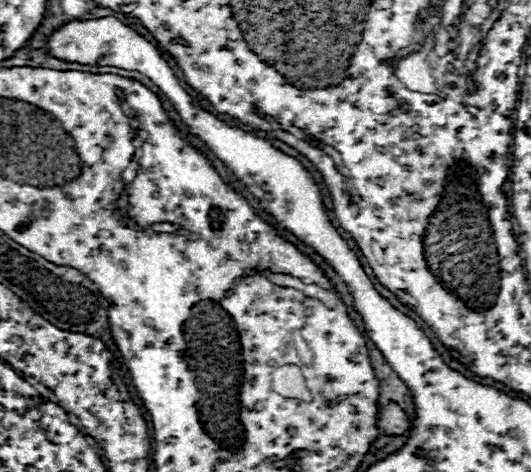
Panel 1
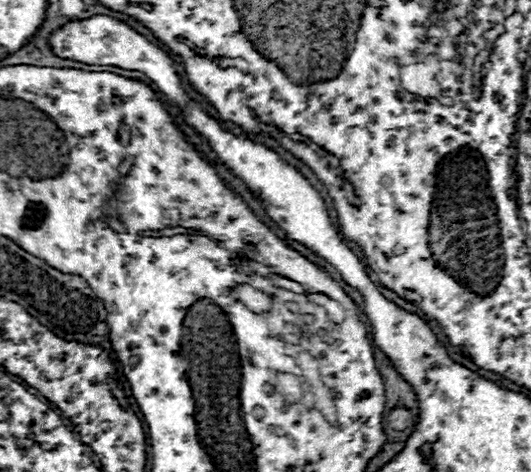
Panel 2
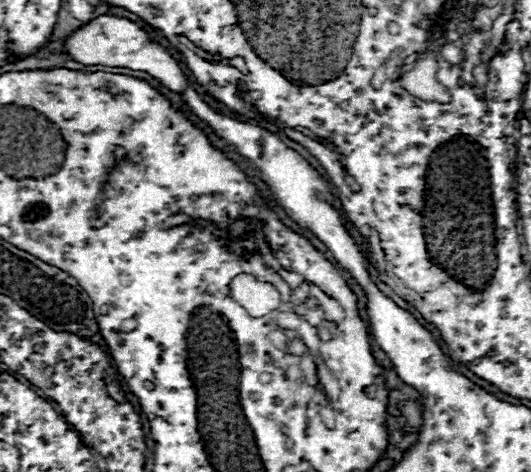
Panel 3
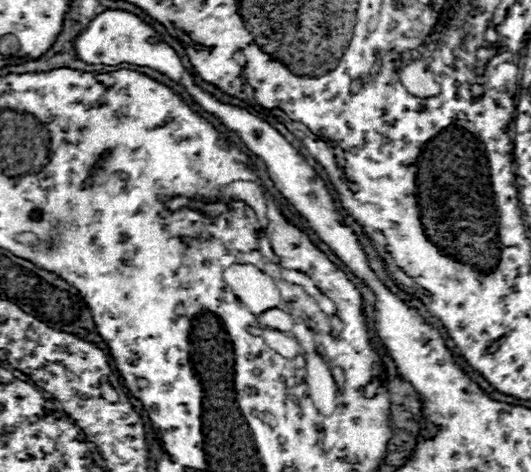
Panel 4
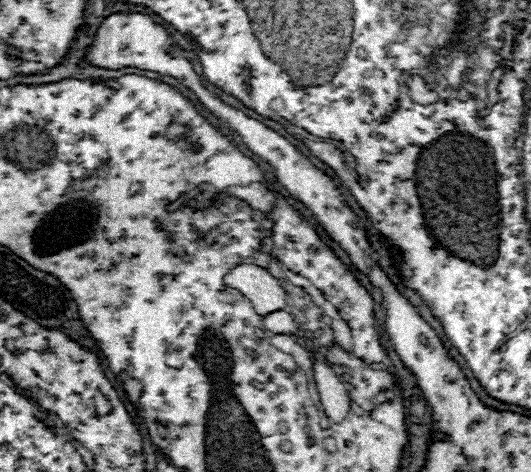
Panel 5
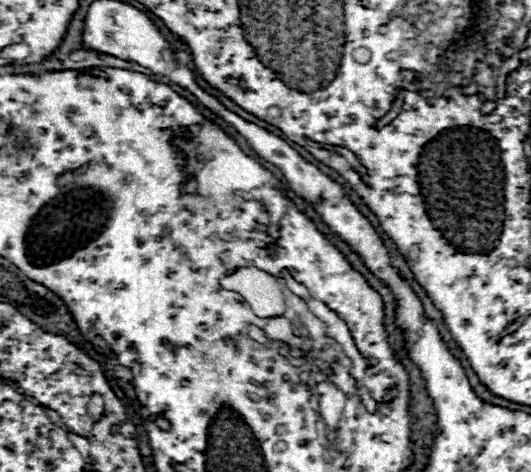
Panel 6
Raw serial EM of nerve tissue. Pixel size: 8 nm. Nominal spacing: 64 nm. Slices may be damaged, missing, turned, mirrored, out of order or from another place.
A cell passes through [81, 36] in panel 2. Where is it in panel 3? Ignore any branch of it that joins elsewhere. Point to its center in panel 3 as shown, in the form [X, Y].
[109, 41]

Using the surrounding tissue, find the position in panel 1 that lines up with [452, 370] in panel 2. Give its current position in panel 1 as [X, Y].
[451, 377]

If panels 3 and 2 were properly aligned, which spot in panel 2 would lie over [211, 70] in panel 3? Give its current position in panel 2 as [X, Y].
[212, 71]

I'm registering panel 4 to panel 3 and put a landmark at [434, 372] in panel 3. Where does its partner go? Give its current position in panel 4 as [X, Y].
[434, 370]

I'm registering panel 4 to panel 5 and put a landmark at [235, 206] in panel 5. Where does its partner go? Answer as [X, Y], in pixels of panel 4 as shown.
[236, 202]

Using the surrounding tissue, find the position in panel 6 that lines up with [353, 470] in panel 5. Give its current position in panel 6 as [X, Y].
[350, 468]

